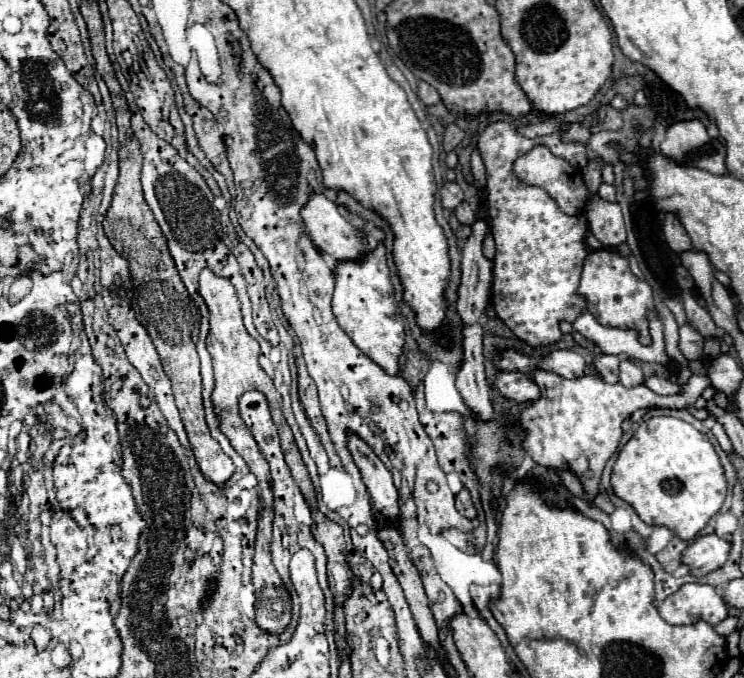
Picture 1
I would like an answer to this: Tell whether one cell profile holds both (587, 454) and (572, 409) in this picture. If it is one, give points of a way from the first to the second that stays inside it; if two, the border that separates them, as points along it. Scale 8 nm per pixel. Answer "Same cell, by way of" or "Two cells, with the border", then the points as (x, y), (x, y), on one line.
Same cell, by way of (587, 452), (572, 429)

